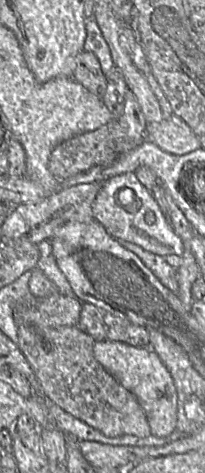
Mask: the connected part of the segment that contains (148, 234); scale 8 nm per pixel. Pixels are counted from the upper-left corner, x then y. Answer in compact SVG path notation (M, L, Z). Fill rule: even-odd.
M133 172L114 176L101 183L92 204L92 215L93 219L99 222L107 233L118 241L136 244L146 251L163 257L172 254L183 255L183 240L166 221L152 192L139 182ZM132 194L137 199L138 208L136 208L133 197L132 200L128 200L128 196L131 197Z

